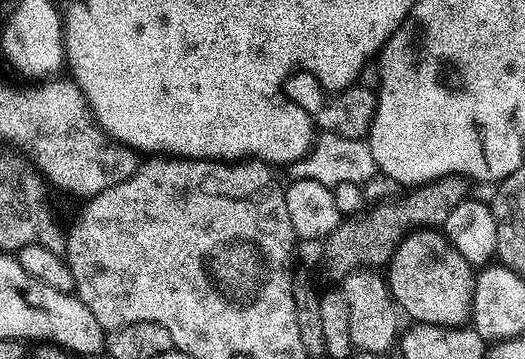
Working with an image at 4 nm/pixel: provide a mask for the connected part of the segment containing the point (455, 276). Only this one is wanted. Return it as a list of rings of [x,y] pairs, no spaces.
[[[425,228],[411,232],[400,242],[386,267],[386,283],[393,303],[412,318],[411,321],[435,326],[463,327],[471,317],[474,270],[465,258],[436,230]]]

